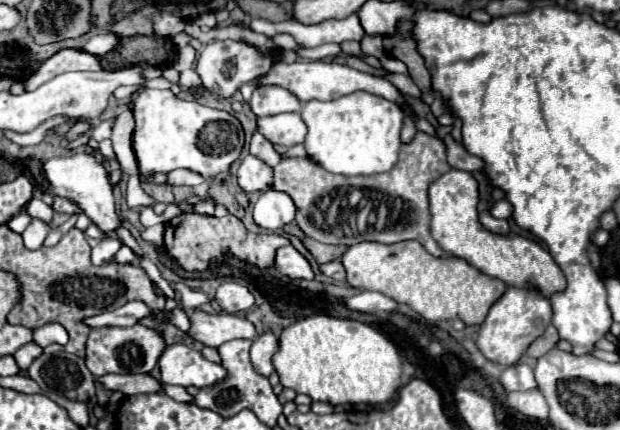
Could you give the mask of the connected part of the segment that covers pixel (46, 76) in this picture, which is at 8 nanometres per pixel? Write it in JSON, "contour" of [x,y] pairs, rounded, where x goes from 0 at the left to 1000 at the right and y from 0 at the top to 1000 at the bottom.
{"contour":[[[98,114],[85,133],[79,133],[44,188],[40,212],[56,212],[69,193],[82,188],[85,179],[108,170],[108,165],[160,165],[163,142],[153,128],[124,114]]]}

